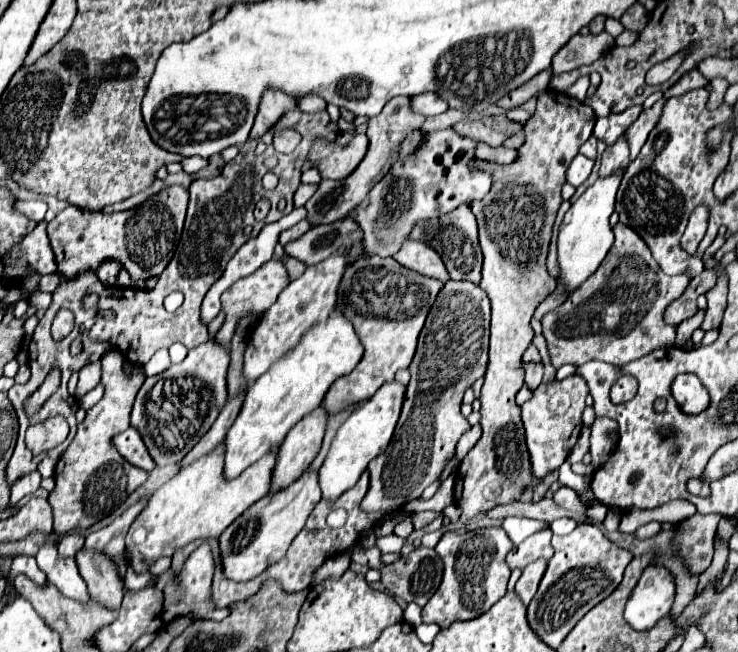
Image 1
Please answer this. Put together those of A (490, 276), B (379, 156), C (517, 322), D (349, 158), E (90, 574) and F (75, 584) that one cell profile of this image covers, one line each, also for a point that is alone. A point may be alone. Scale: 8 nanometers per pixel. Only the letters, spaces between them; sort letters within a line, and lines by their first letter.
A C
B
D
E
F

